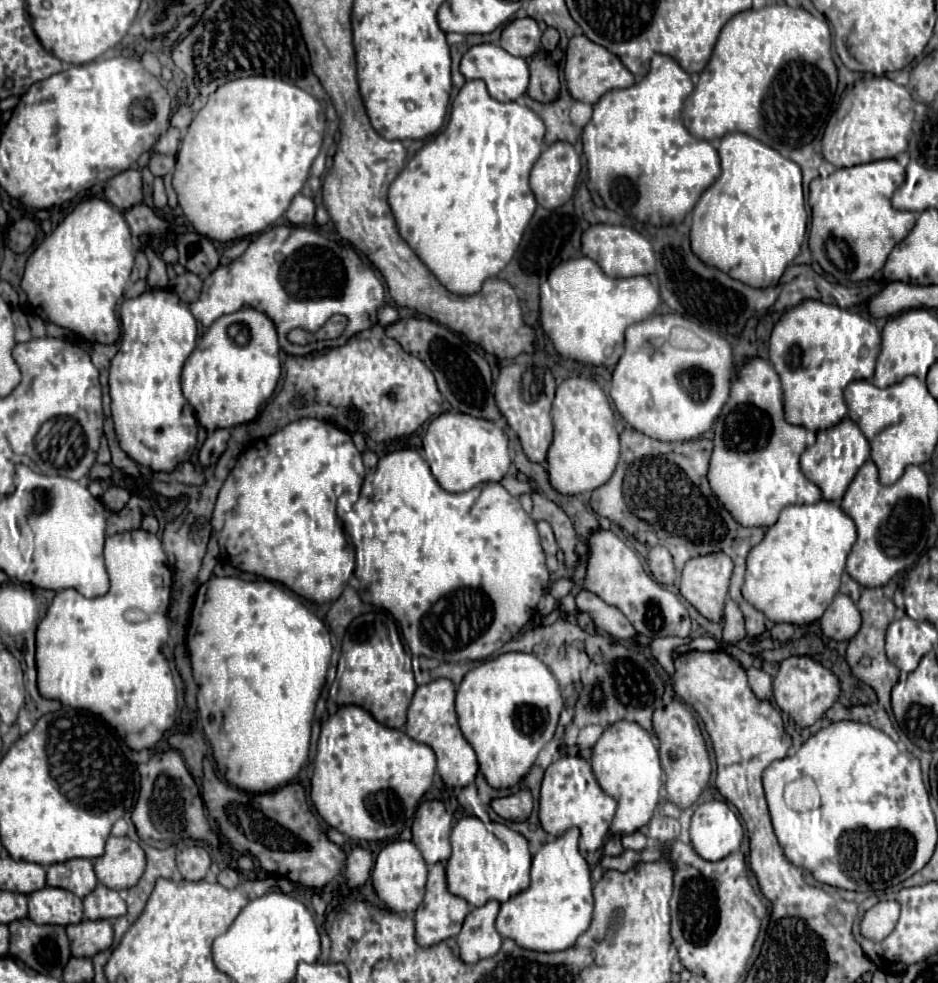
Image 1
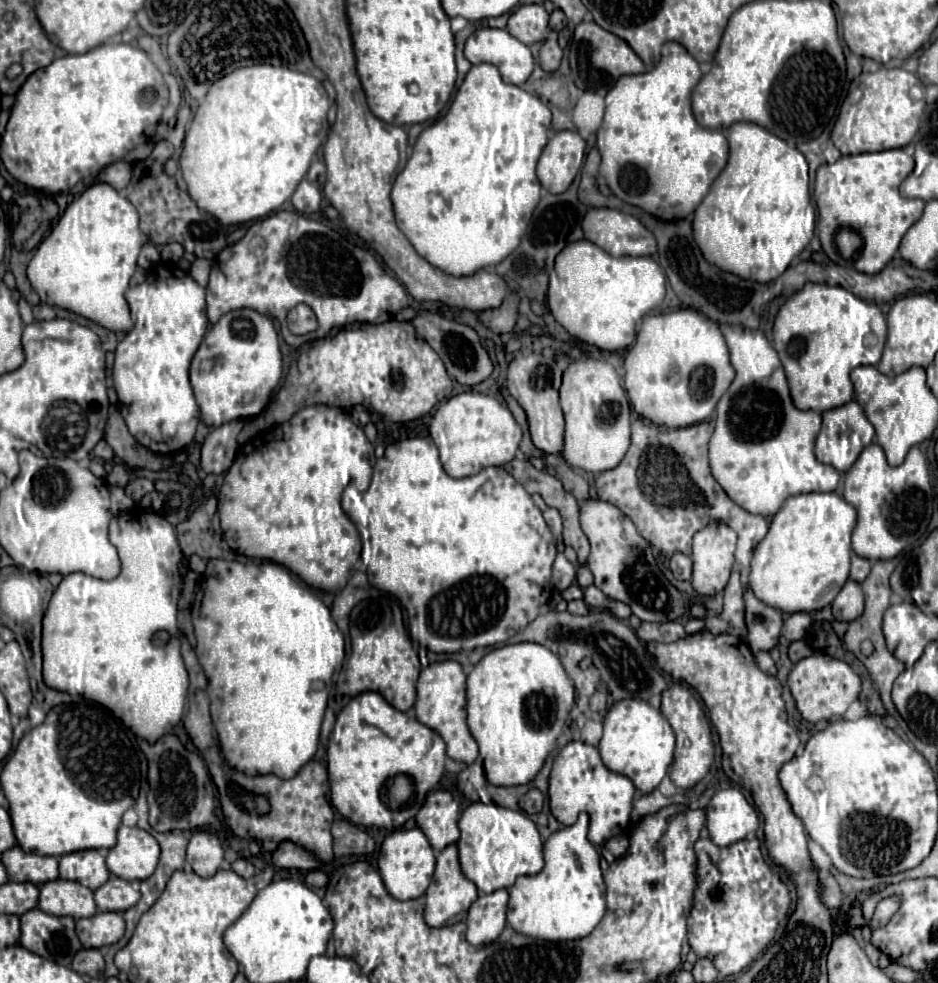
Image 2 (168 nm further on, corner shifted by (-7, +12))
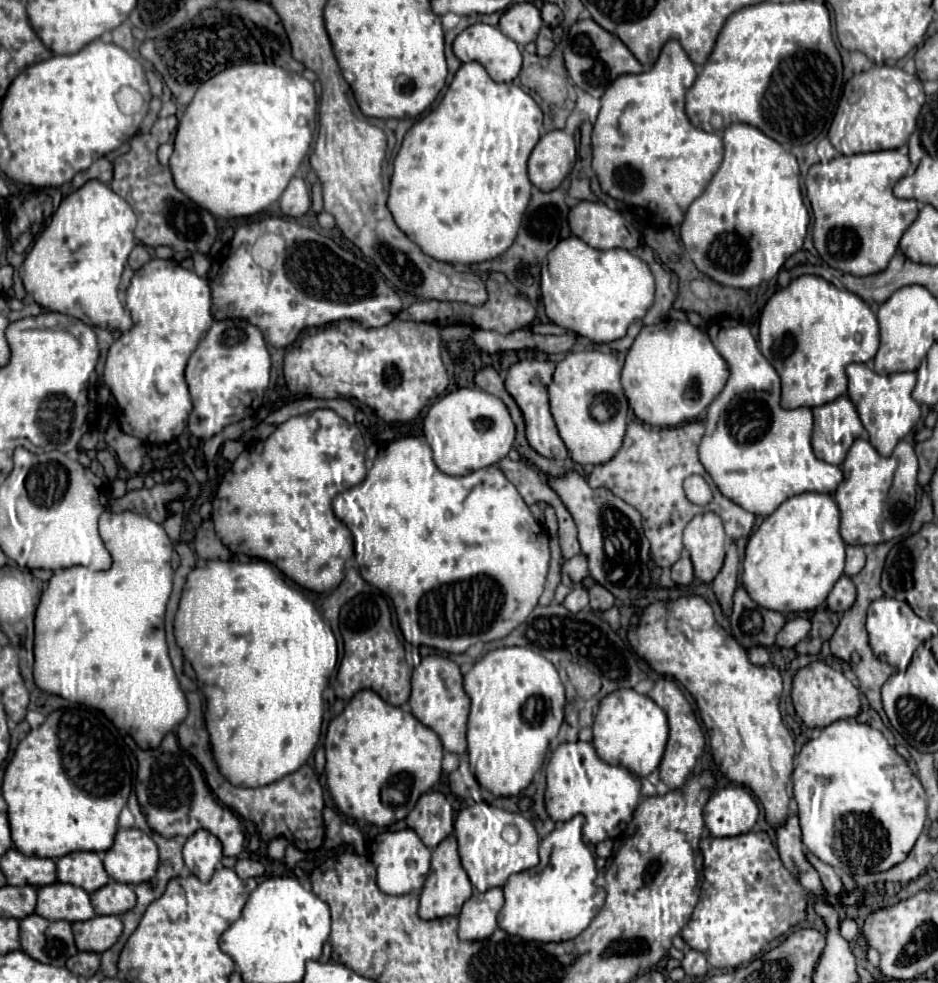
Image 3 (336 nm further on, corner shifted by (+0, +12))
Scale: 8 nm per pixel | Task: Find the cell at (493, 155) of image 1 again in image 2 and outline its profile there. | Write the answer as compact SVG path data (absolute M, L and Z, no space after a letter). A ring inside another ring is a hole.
M482 63L468 71L448 113L420 133L412 157L392 185L396 223L430 265L448 275L470 277L482 267L498 265L518 247L540 199L536 163L548 141L550 119L550 109L536 95L502 83L494 65Z

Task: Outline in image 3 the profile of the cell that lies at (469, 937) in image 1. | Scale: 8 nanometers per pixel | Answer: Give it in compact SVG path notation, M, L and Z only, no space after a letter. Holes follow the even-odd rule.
M499 887L485 893L473 893L459 913L459 939L487 939L497 927L497 913L503 907L503 891Z

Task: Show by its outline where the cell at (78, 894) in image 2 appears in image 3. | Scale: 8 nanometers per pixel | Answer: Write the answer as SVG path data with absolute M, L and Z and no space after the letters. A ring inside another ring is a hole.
M53 883L37 889L37 909L35 913L49 919L49 921L87 921L95 917L89 893L85 893L81 887L67 885L67 883Z

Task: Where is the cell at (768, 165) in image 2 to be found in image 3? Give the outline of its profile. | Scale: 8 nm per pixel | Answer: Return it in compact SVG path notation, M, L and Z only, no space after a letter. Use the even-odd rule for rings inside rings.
M721 115L711 117L711 127L715 131L707 133L717 133L721 141L725 130L725 157L719 171L707 185L705 193L699 199L695 199L687 209L685 219L681 223L681 241L691 261L701 273L727 287L751 289L761 285L763 281L773 279L787 261L787 257L791 257L803 247L803 239L809 225L809 211L801 197L799 165L791 153L787 153L777 141L761 133L757 127L733 123L723 129Z

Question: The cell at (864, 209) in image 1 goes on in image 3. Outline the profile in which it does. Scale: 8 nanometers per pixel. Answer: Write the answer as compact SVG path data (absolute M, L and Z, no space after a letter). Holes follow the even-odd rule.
M899 149L859 153L859 155L839 155L827 163L817 163L809 169L805 177L807 197L813 207L815 225L813 225L813 243L821 259L845 273L851 275L873 275L887 267L889 259L895 255L899 239L905 229L917 219L919 207L917 201L897 199L893 195L893 185L905 177L909 171L909 157L899 153Z

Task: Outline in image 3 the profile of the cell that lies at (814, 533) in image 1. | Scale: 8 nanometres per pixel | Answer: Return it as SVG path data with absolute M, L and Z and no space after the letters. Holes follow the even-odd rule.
M801 493L787 499L749 537L741 583L755 603L779 613L817 609L843 575L845 543L839 535L839 507L827 493Z

